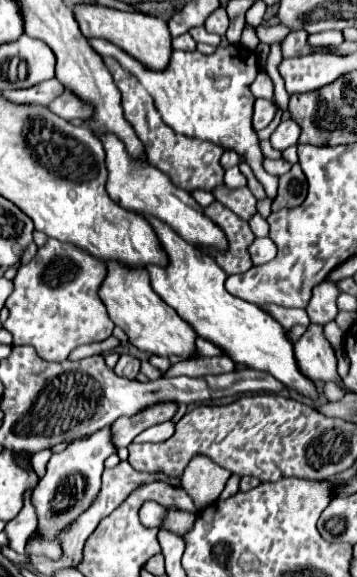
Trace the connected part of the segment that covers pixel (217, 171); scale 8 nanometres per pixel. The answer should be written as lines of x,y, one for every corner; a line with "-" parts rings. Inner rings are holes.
104,58
104,64
106,64
108,72
112,74
118,90
122,92
124,116
128,118
128,122
132,122
132,128
136,130
138,138
146,146
148,162
152,166
160,168
164,174
168,174
172,184
186,190
186,192
194,192
194,190
212,192
214,188
222,186
224,184
224,168
220,164
220,156
224,154
224,150
220,146
214,146
212,142
198,142
196,138
186,138
182,134
176,134
162,120
160,112
154,106
154,98
146,92
146,88
130,72
126,72
118,62
114,62
114,58

